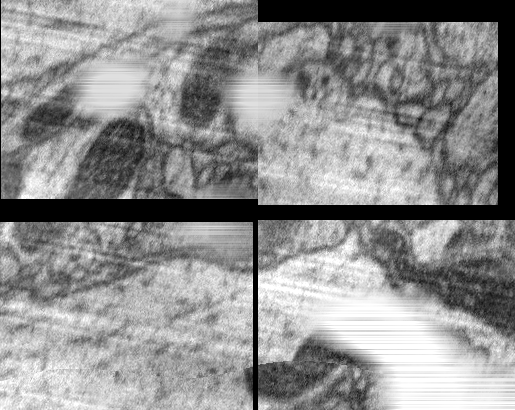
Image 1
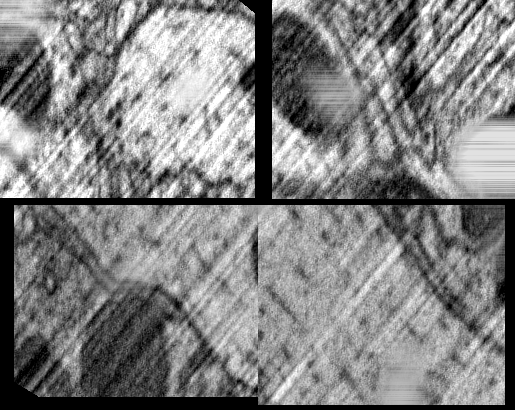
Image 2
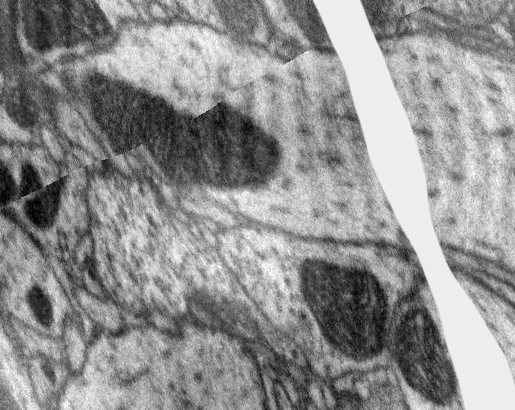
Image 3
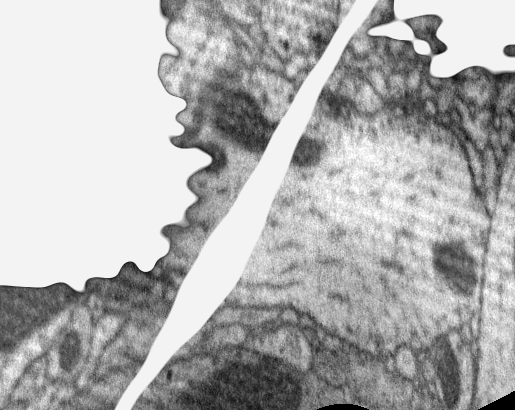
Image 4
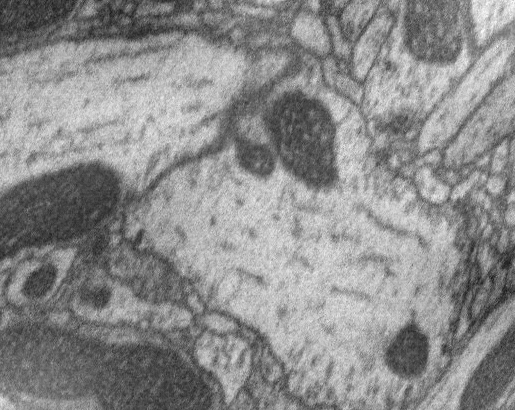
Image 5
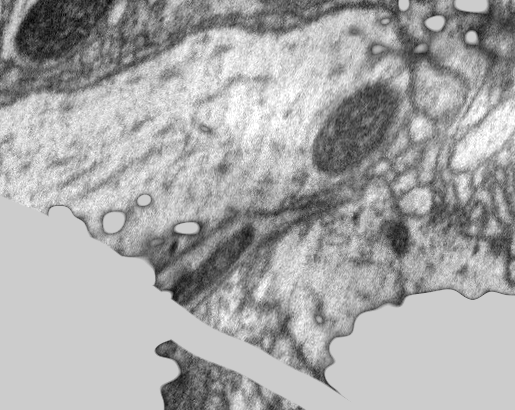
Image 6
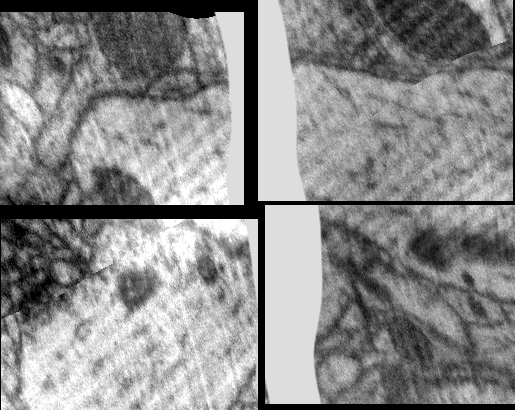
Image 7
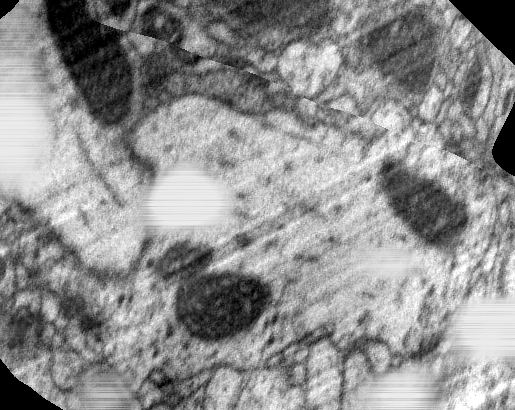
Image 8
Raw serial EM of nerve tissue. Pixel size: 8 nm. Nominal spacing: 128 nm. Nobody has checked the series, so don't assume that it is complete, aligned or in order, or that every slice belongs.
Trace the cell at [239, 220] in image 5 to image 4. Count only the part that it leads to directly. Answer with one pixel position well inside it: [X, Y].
[375, 235]

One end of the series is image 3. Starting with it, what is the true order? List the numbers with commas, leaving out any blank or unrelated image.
3, 2, 1, 6, 7, 4, 5, 8

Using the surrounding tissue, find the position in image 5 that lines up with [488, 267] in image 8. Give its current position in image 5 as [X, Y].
[467, 327]

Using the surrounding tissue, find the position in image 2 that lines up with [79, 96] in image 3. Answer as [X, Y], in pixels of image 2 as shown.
[379, 181]

